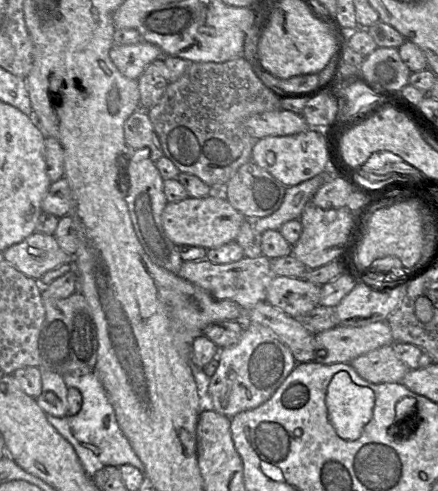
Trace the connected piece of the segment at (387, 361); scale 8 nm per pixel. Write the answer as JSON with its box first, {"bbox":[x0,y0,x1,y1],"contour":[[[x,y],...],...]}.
{"bbox":[350,345,415,384],"contour":[[[392,345],[382,346],[378,349],[368,352],[367,354],[361,355],[355,358],[353,361],[351,361],[350,364],[361,378],[373,384],[398,383],[402,381],[405,374],[409,370],[415,370],[415,369],[408,369],[408,367],[397,357],[395,351],[392,348]]]}

